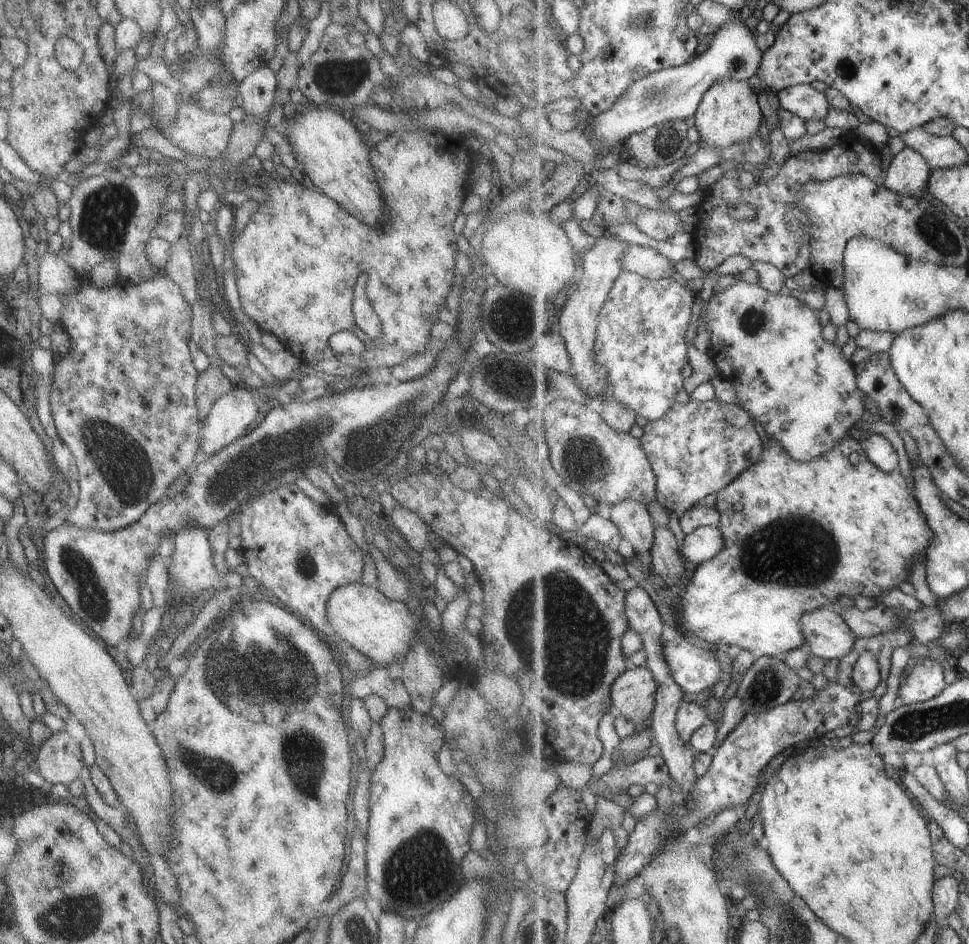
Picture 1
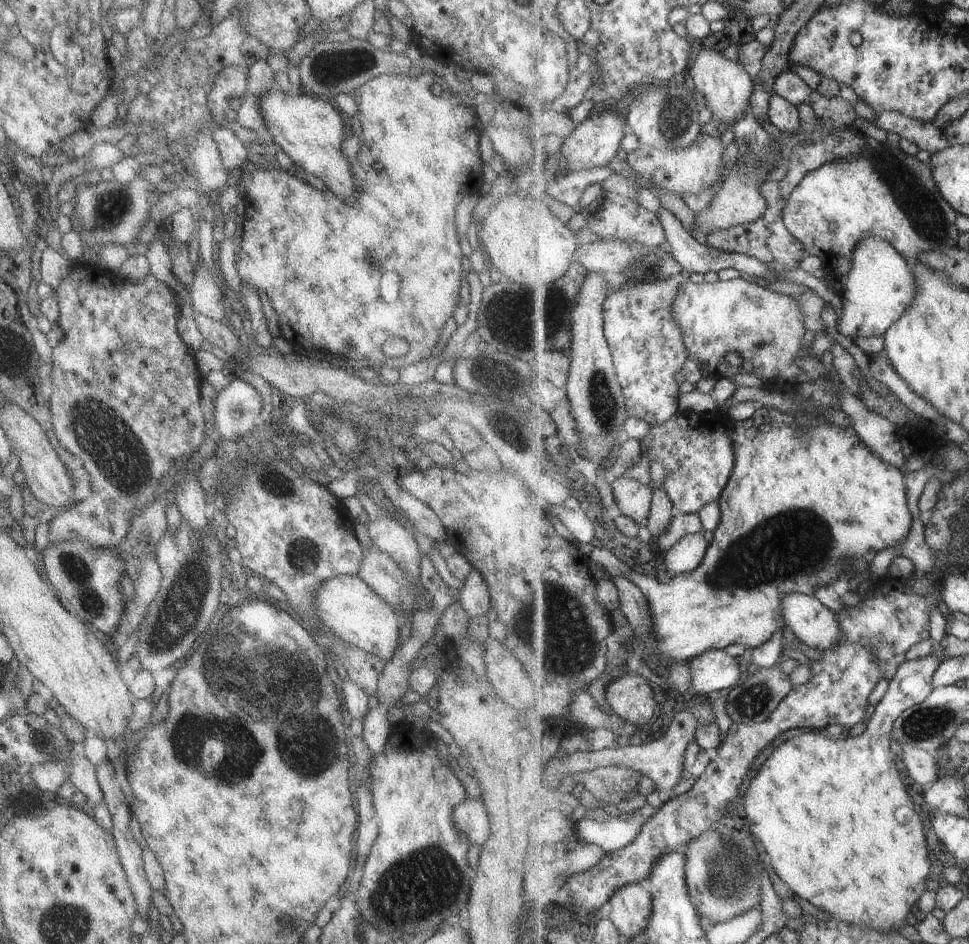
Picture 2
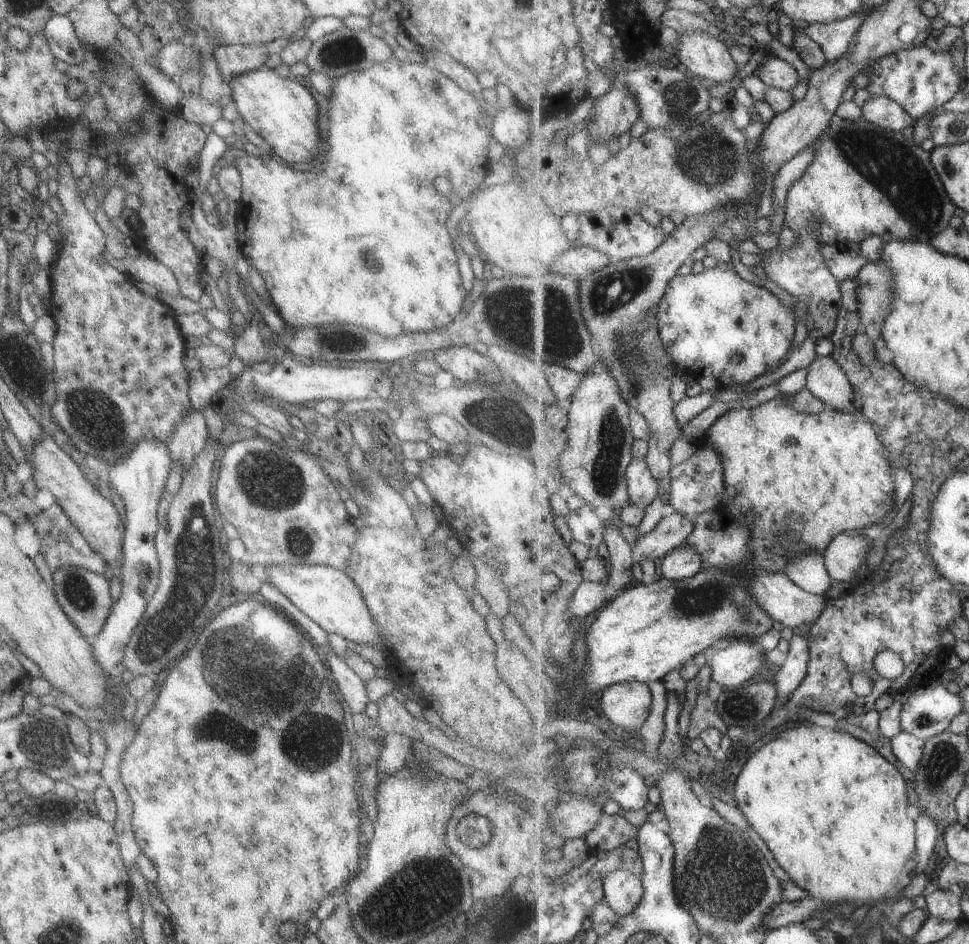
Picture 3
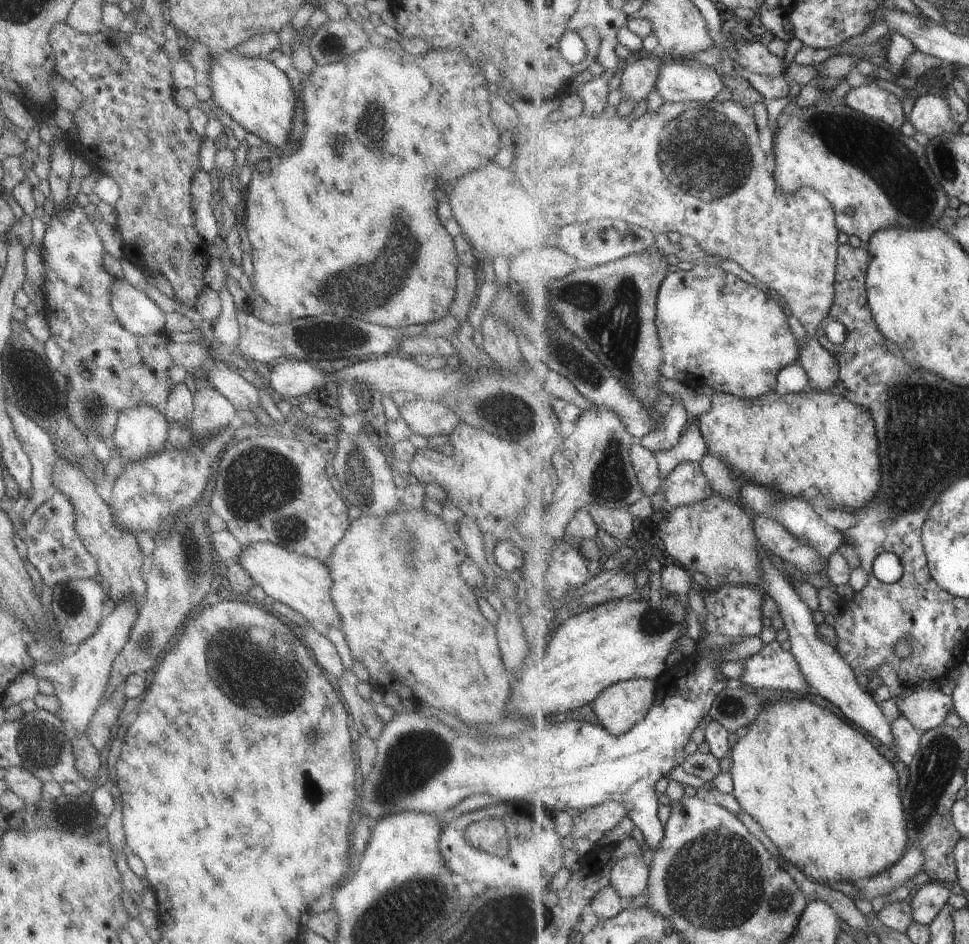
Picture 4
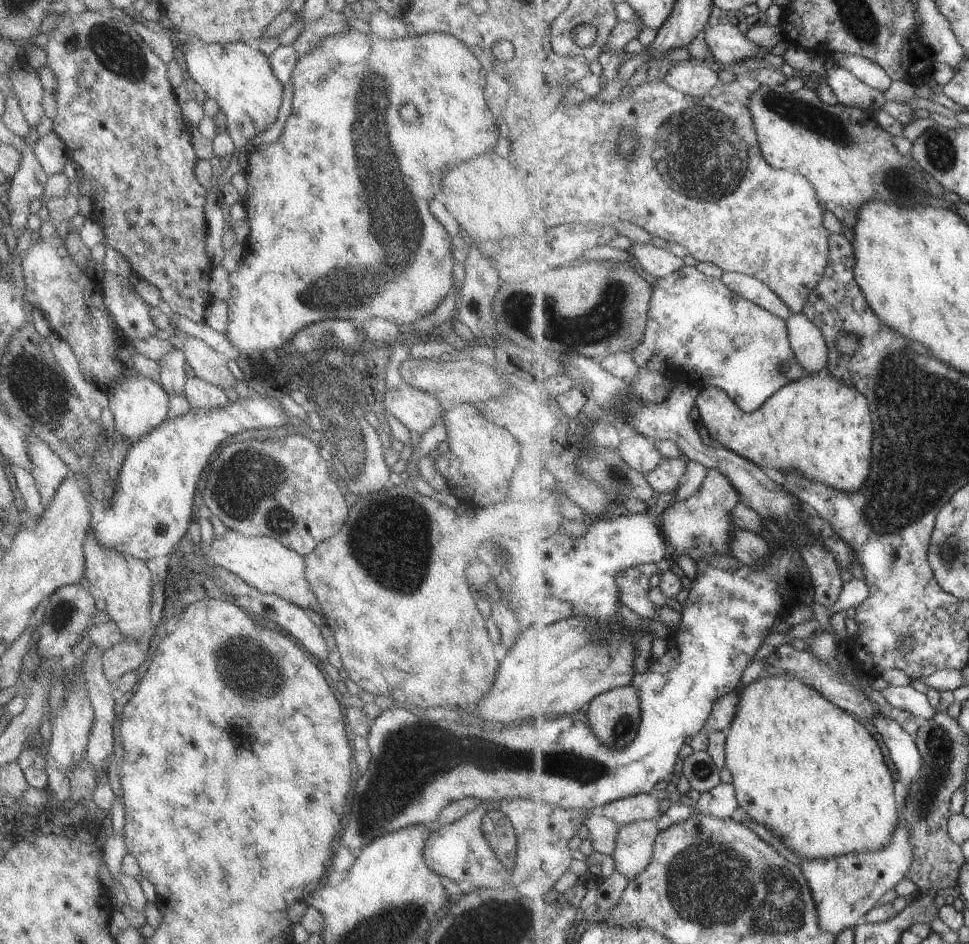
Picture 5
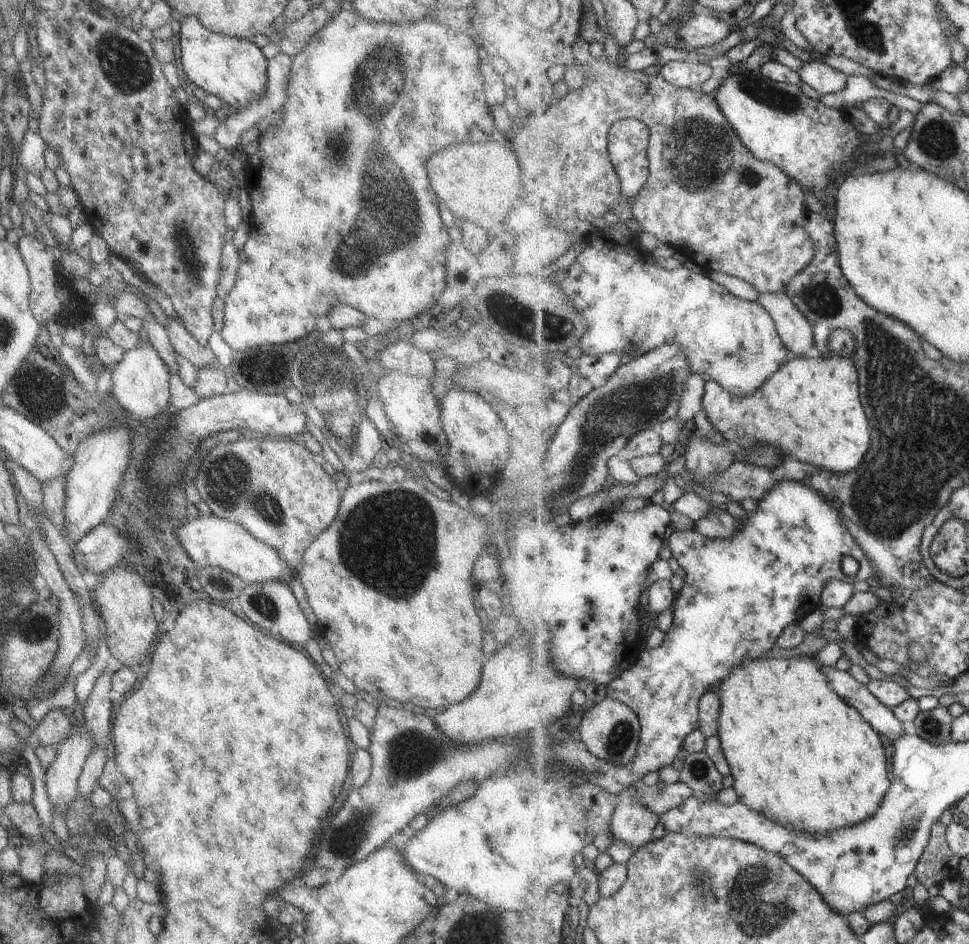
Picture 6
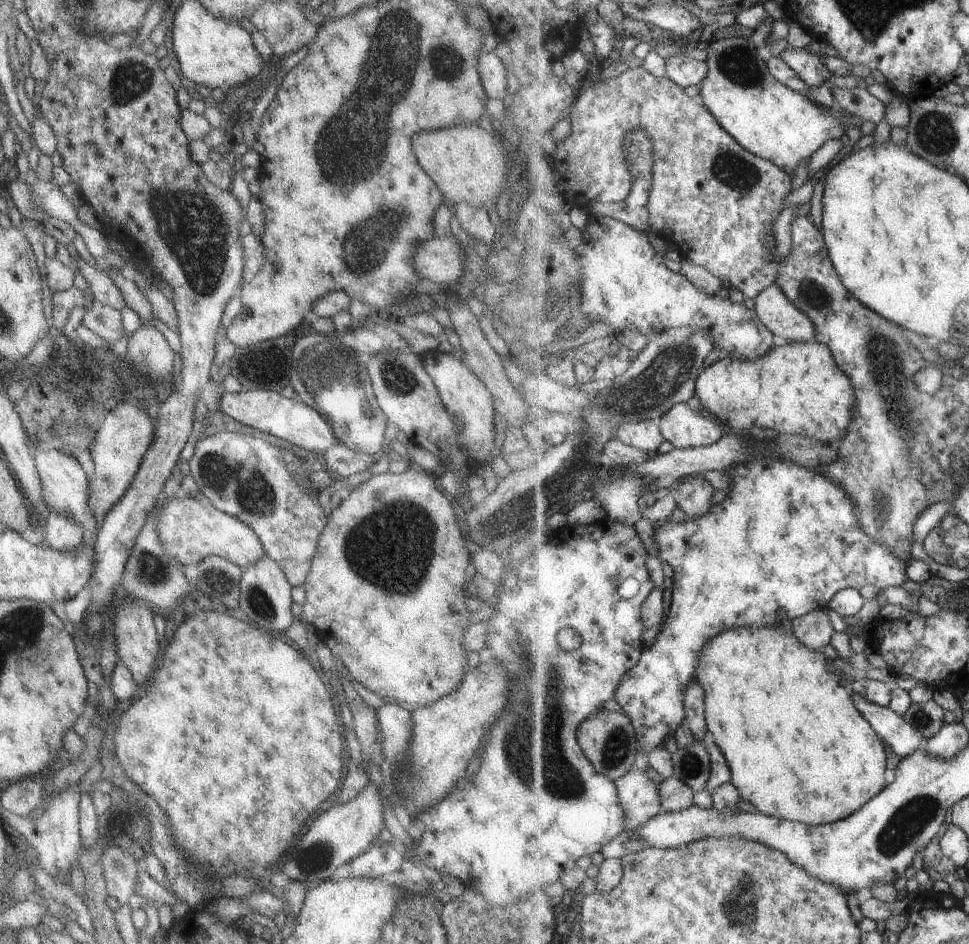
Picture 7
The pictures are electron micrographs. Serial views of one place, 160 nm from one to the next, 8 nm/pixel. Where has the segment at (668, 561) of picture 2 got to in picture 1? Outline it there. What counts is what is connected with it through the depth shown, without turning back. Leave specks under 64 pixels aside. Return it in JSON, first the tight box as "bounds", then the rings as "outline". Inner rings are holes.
{"bounds":[682,527,725,566],"outline":[[[699,527],[683,537],[682,555],[698,566],[715,558],[725,547],[720,527]]]}

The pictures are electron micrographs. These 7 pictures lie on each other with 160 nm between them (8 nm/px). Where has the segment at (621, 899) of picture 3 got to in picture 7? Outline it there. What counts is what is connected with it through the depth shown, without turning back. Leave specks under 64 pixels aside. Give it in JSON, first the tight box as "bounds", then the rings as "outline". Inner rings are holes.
{"bounds":[615,770,662,831],"outline":[[[634,770],[615,783],[619,797],[627,812],[627,831],[637,830],[662,811],[660,785],[655,784],[646,772]]]}

